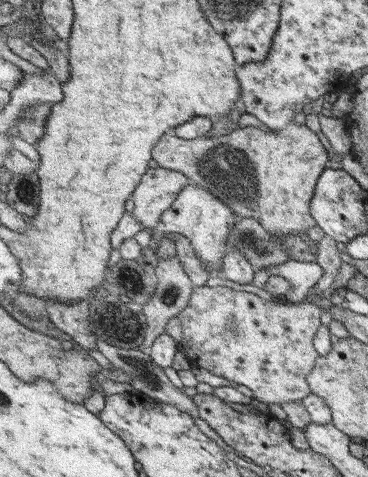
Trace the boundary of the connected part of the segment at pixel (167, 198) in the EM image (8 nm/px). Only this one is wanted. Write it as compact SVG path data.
M161 167L149 169L131 198L135 218L145 228L155 229L164 210L171 209L190 183L190 177L180 171Z

